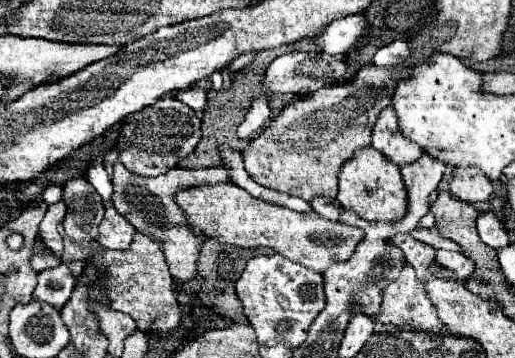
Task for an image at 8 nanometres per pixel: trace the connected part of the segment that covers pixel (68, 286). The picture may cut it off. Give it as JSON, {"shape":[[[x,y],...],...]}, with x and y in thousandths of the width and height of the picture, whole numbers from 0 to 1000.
{"shape":[[[120,732],[117,743],[82,754],[74,765],[74,799],[66,810],[66,832],[82,838],[97,855],[109,855],[117,866],[136,838],[144,799],[148,799],[144,771],[140,771],[132,737]]]}

